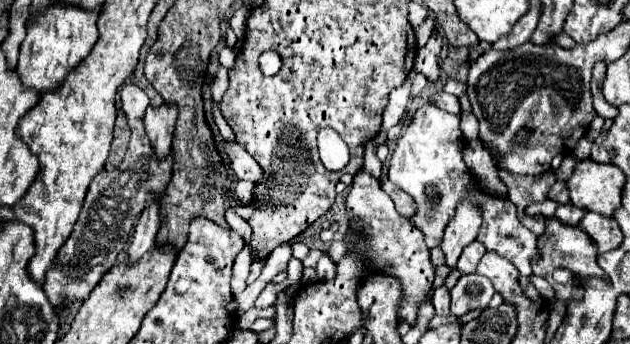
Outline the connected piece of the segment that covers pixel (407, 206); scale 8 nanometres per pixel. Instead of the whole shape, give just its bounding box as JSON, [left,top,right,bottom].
[381,180,415,218]

